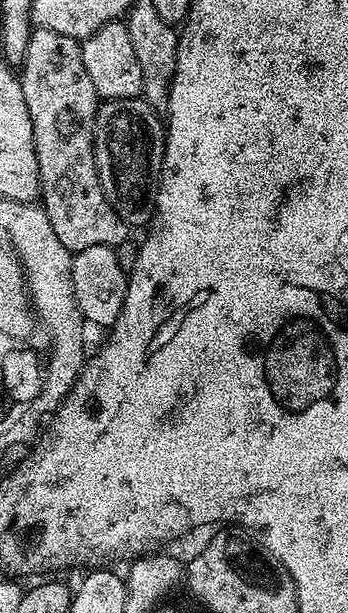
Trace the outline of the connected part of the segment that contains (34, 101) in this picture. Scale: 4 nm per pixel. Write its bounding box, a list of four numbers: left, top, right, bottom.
[19,28,131,254]

